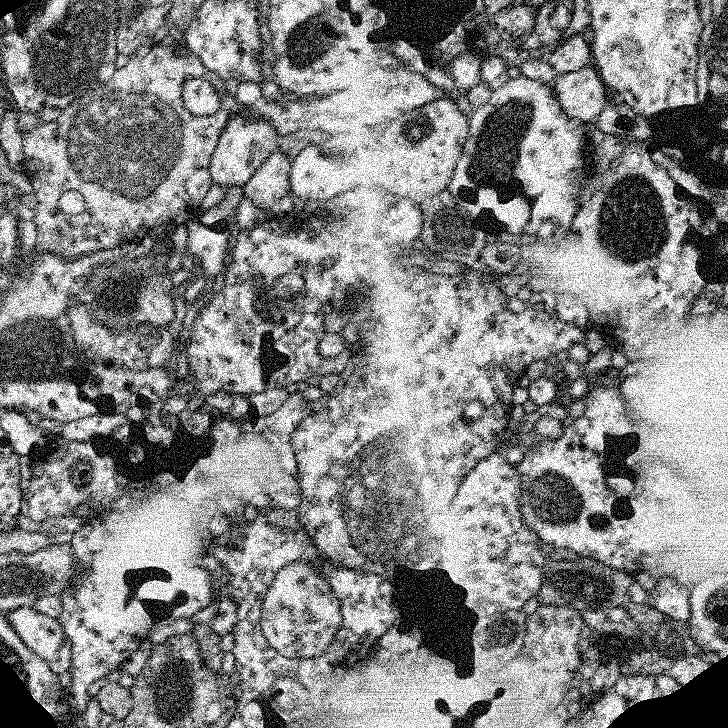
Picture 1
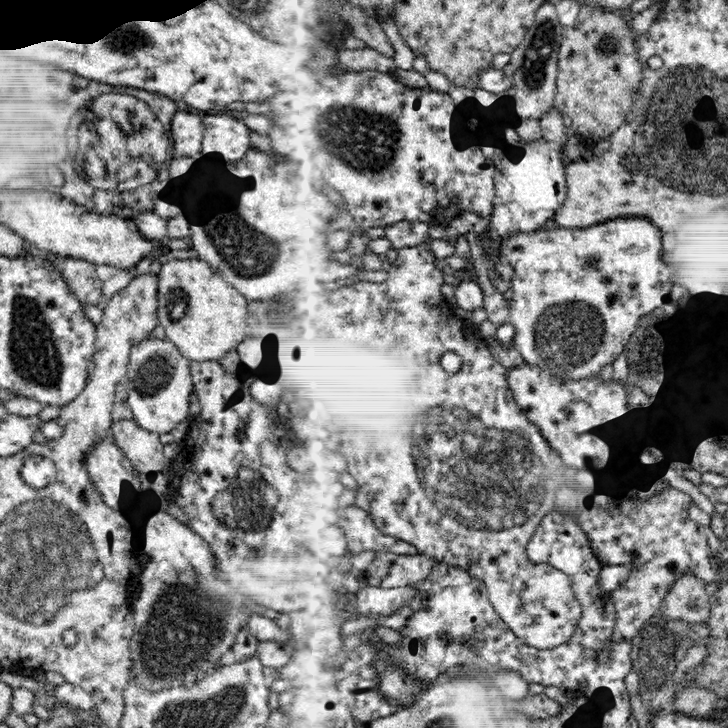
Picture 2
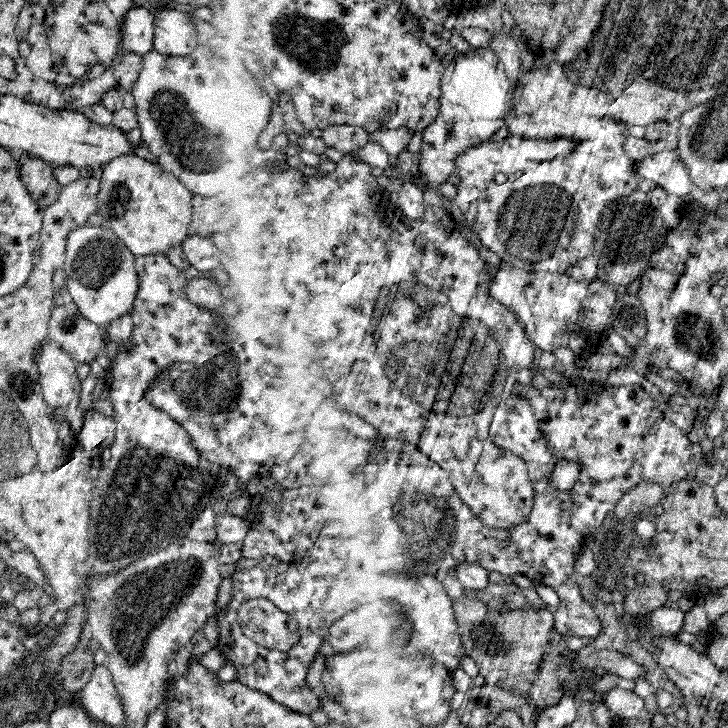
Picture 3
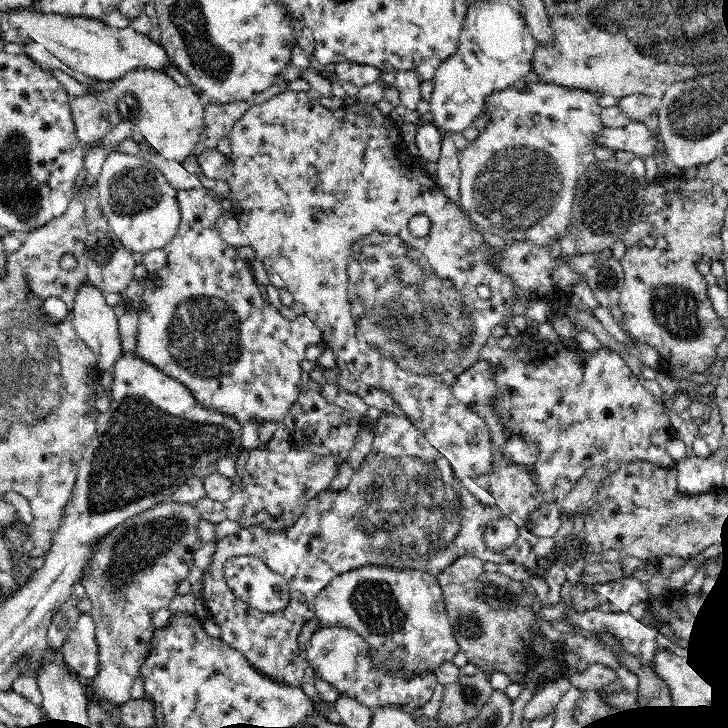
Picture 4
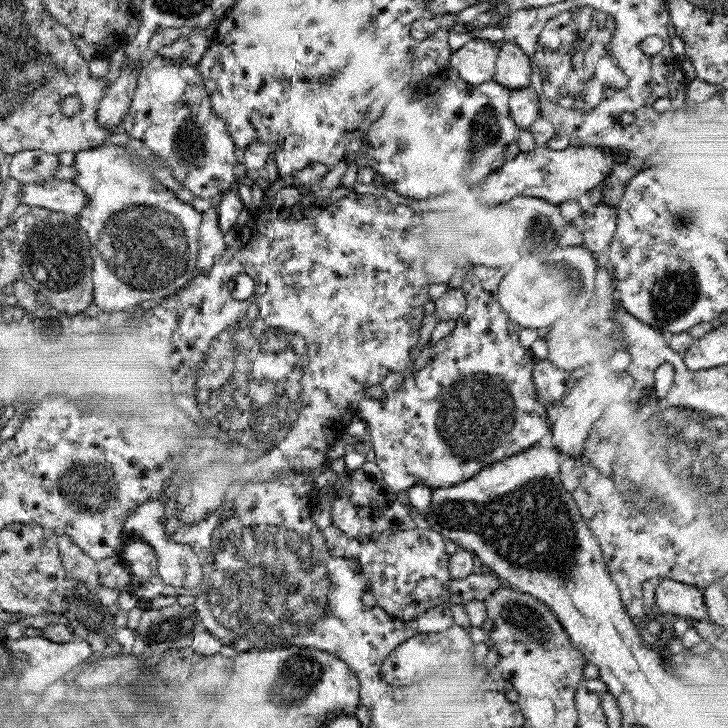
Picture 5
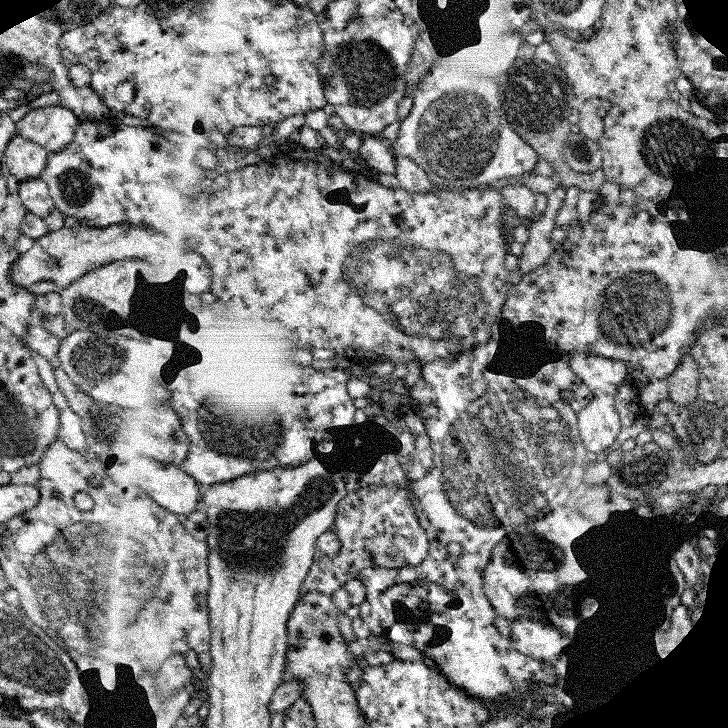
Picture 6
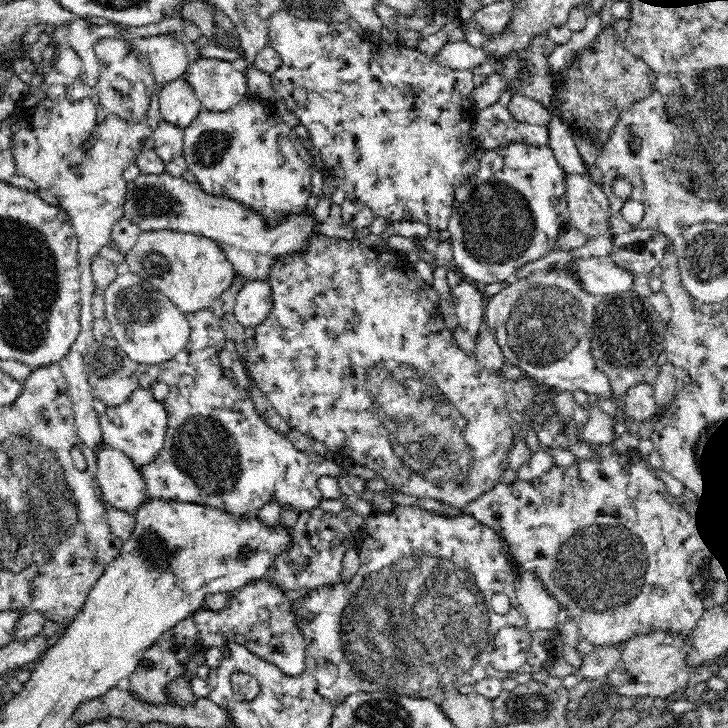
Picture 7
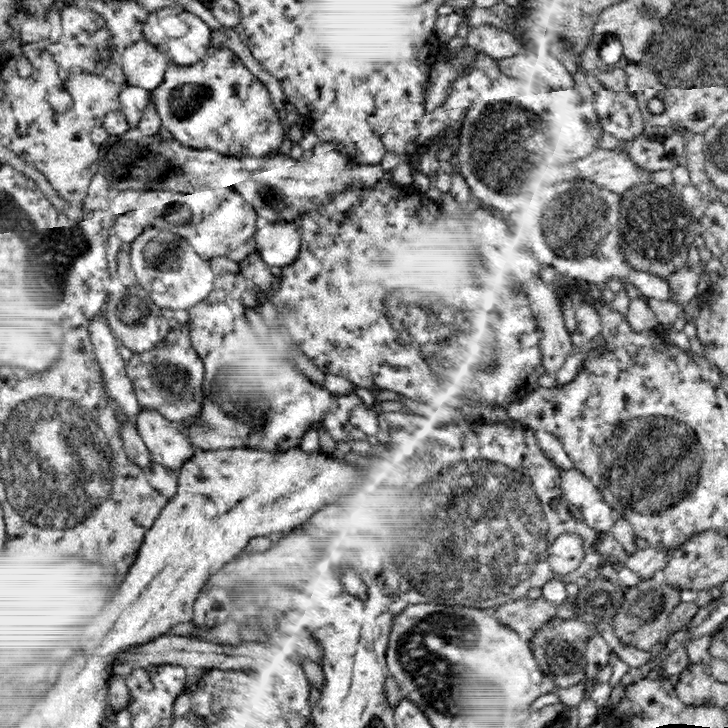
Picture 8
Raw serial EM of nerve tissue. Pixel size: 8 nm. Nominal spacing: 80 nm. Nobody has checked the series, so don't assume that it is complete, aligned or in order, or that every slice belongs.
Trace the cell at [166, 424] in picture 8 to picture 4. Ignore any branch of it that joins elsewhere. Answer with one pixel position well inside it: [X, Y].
[97, 323]

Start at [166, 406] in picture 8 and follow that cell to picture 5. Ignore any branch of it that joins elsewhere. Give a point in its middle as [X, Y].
[550, 384]

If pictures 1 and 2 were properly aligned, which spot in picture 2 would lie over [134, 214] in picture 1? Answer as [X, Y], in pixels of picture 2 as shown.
[109, 588]

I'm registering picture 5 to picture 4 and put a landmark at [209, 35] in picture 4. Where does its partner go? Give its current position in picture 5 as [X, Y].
[457, 157]

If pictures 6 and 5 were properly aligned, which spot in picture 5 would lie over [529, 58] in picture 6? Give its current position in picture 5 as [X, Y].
[44, 218]

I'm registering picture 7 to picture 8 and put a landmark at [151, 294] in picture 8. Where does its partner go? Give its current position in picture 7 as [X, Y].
[125, 342]

